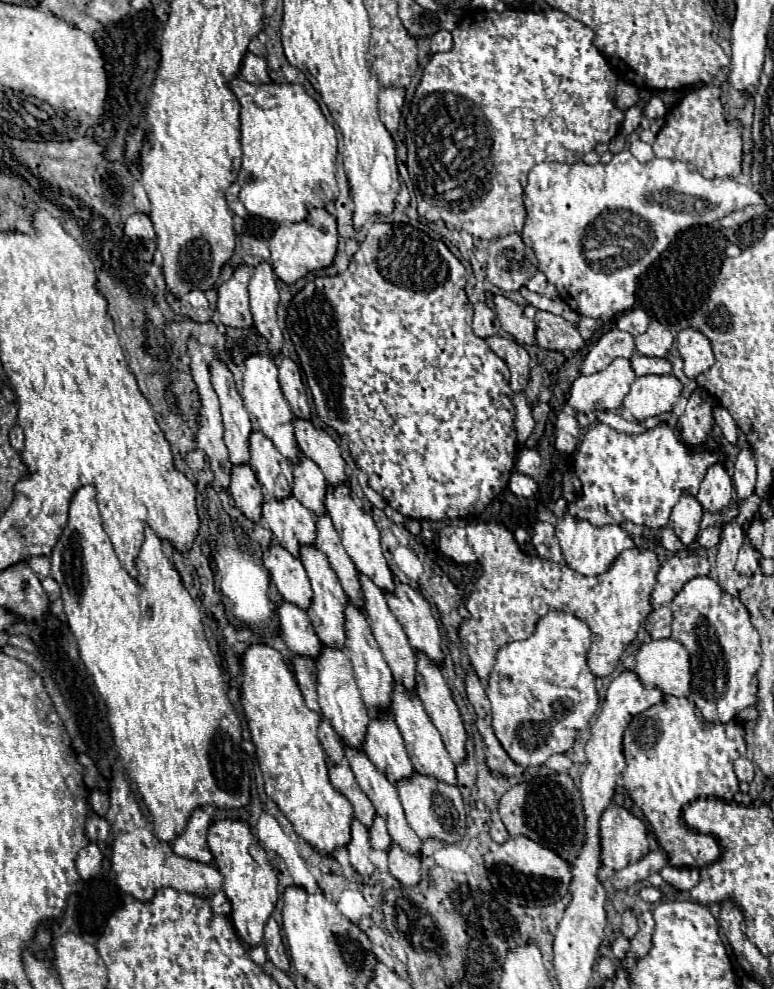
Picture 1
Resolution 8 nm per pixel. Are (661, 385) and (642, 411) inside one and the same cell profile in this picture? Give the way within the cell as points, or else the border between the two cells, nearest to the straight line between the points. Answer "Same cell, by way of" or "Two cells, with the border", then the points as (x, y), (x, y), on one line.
Same cell, by way of (651, 397)

